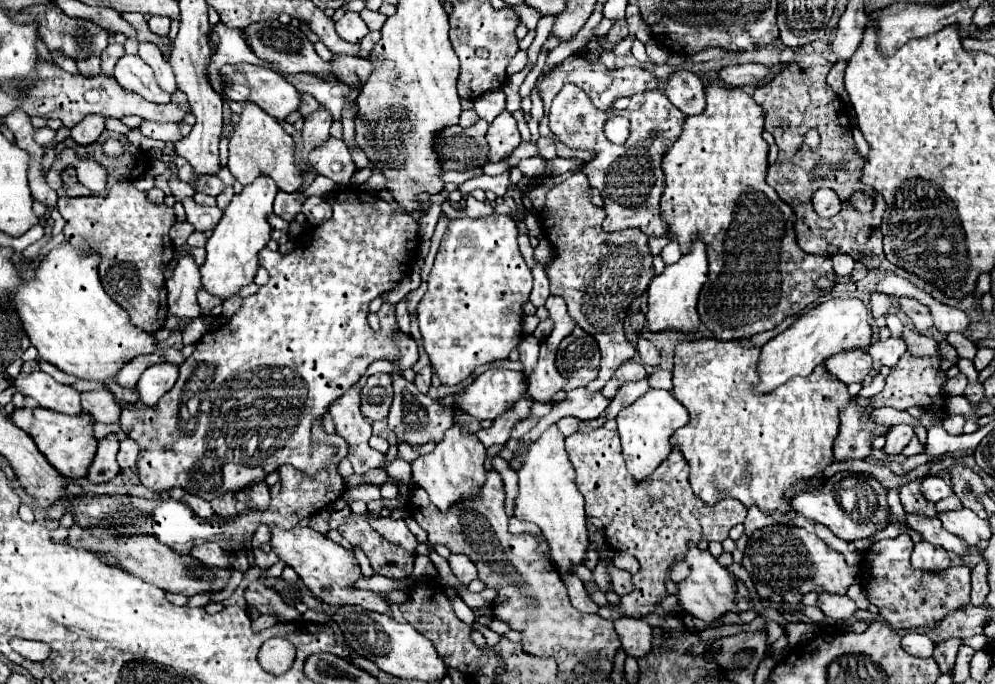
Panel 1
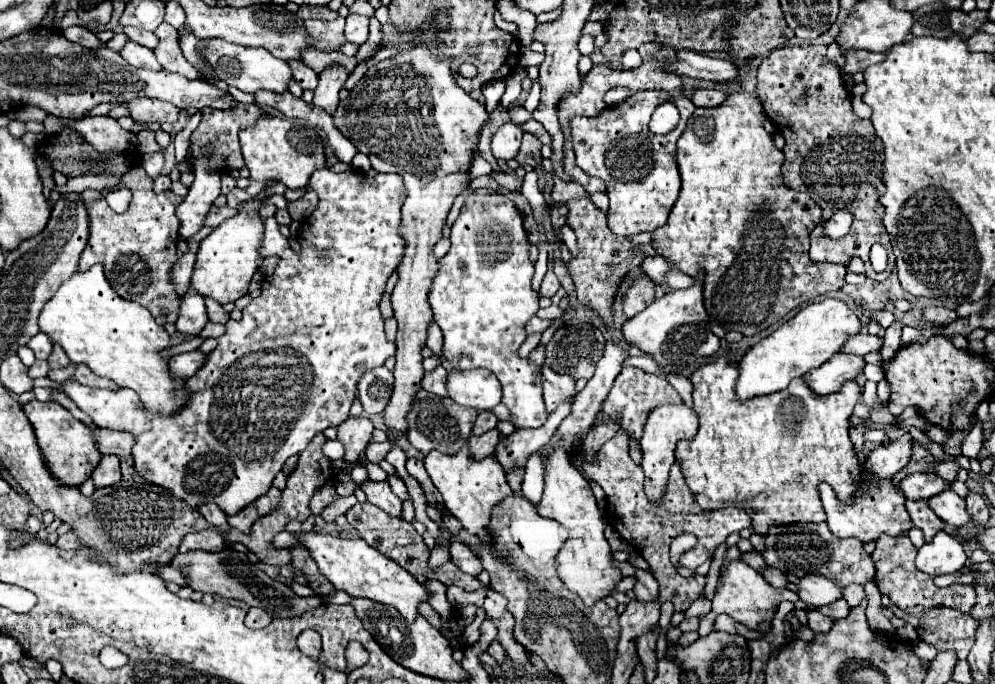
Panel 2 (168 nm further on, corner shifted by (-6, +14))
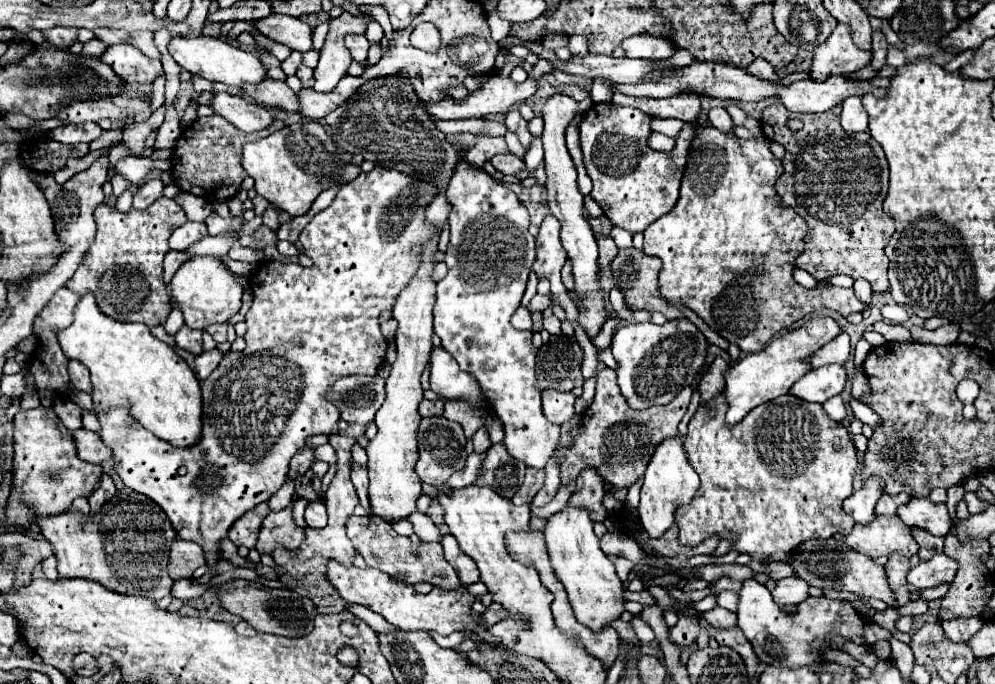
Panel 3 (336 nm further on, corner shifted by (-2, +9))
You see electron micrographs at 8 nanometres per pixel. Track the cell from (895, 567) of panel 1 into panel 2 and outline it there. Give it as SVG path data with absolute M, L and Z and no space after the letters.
M907 535L901 537L881 537L877 541L877 549L873 551L873 561L877 567L875 583L881 591L881 595L887 595L891 603L905 613L921 613L927 609L933 609L935 605L959 609L963 613L969 613L969 609L975 605L975 587L973 585L949 585L945 589L937 589L933 585L933 579L927 573L921 573L915 569L915 547L909 541Z

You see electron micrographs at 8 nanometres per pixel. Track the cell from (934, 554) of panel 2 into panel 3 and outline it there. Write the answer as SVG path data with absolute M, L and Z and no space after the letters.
M935 554L931 560L917 564L907 574L907 580L909 584L923 590L937 586L941 582L953 582L955 572L957 572L957 562L953 562L953 558L949 558L947 554Z

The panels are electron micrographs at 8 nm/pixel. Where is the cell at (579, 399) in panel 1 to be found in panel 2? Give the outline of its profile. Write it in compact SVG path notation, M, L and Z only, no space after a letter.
M565 401L559 405L555 413L549 415L547 423L541 429L515 429L505 441L499 441L493 457L501 463L503 471L511 473L515 469L525 467L529 455L539 451L545 443L549 443L559 423L569 415L569 409L571 409L571 401Z

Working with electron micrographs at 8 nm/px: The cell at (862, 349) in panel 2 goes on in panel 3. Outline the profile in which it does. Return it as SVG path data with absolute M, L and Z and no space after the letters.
M841 332L835 340L825 344L821 350L817 350L811 356L813 368L819 368L823 364L845 364L851 356L851 344L849 344L849 334Z

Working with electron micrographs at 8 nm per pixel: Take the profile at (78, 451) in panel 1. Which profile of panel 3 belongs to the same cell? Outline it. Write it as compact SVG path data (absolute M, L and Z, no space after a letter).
M51 408L19 410L15 426L15 456L13 456L13 492L7 504L7 524L27 526L37 514L59 514L69 510L77 496L89 496L101 476L99 464L81 462L73 434L61 424Z

